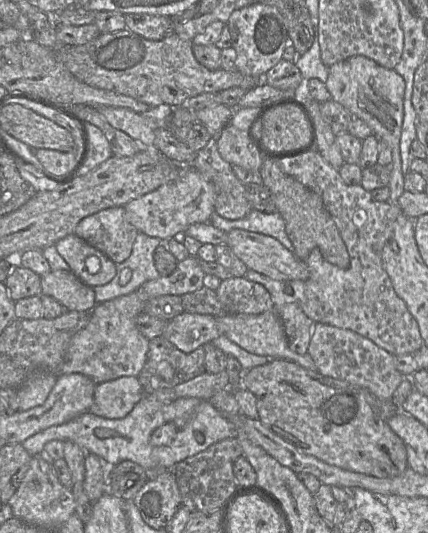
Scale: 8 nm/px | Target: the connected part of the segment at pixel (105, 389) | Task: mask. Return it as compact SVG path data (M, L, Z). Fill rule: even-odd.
M123 376L96 384L89 413L107 419L126 417L144 395L138 377Z

